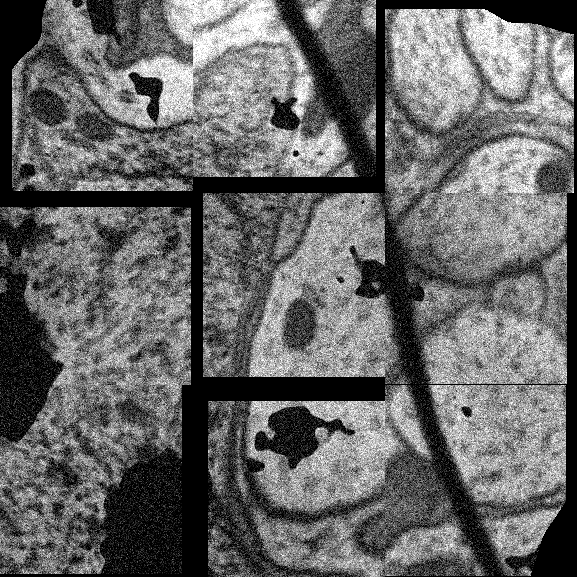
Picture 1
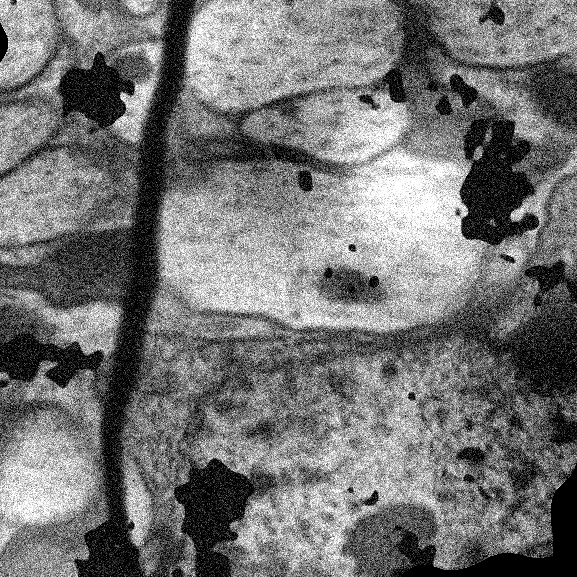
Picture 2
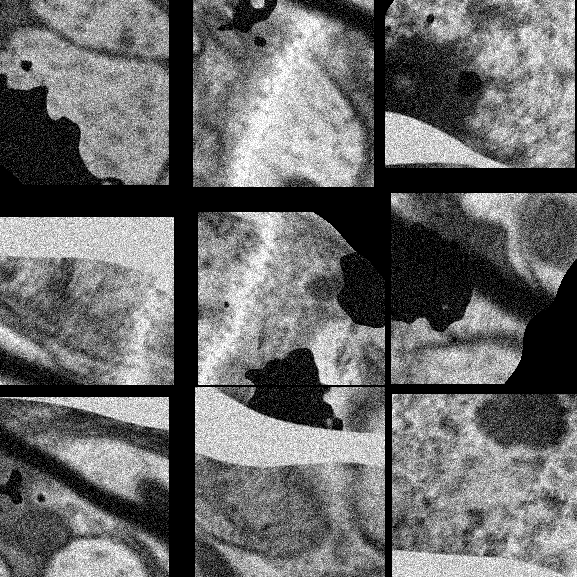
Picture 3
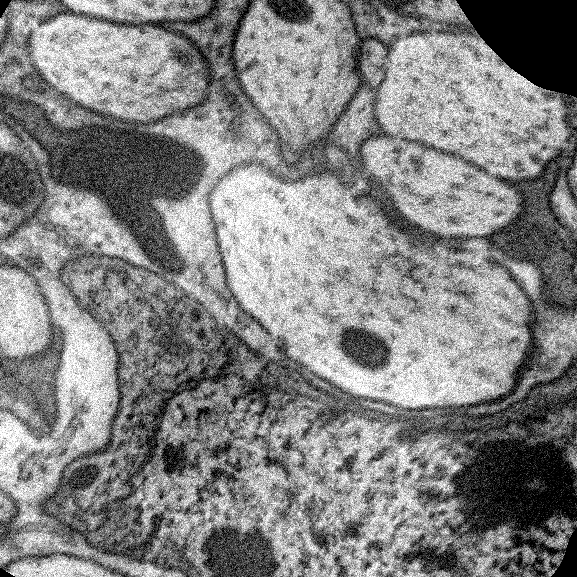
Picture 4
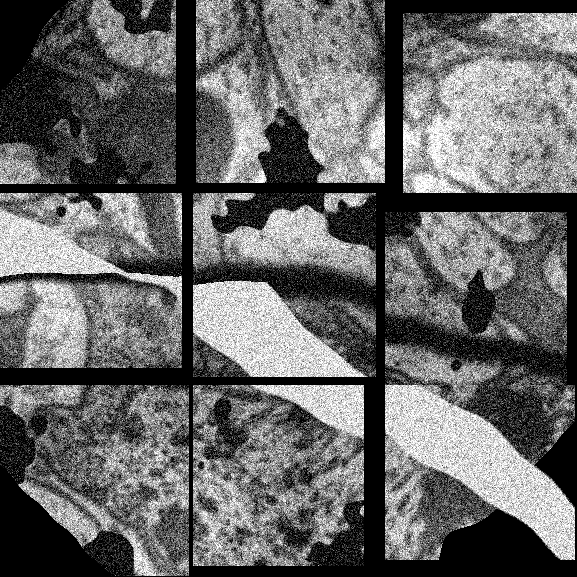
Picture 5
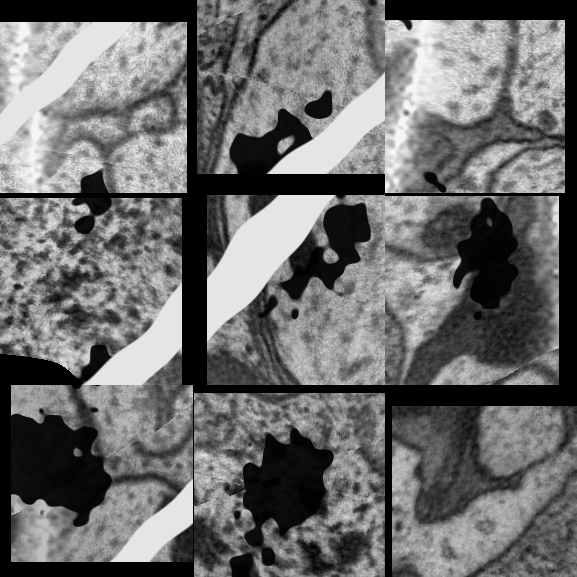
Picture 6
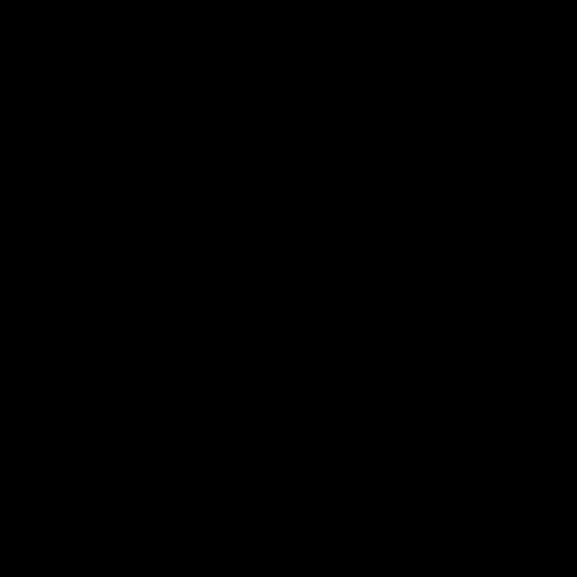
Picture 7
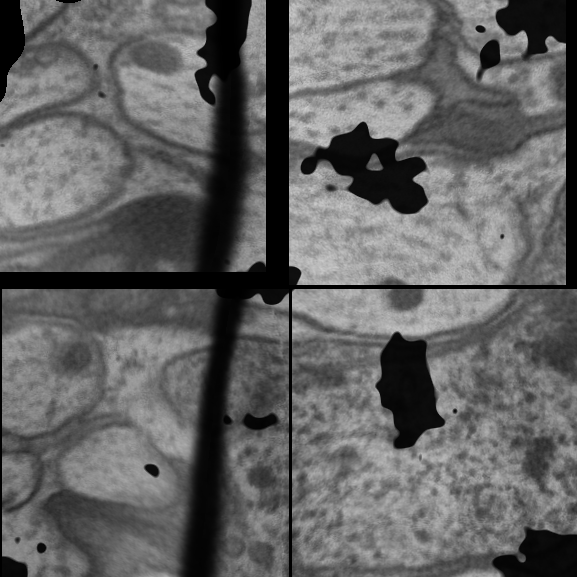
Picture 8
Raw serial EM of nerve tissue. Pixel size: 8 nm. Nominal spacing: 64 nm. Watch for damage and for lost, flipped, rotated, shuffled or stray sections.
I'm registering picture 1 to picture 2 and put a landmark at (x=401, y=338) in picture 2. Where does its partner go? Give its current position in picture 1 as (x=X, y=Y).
(x=240, y=362)

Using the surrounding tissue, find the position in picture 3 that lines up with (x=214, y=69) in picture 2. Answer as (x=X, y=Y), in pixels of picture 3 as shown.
(x=154, y=125)

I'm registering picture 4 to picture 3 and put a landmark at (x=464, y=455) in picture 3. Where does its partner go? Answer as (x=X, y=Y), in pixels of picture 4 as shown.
(x=289, y=521)

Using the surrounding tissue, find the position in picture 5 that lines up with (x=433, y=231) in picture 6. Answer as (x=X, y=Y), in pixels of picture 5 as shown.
(x=54, y=172)

